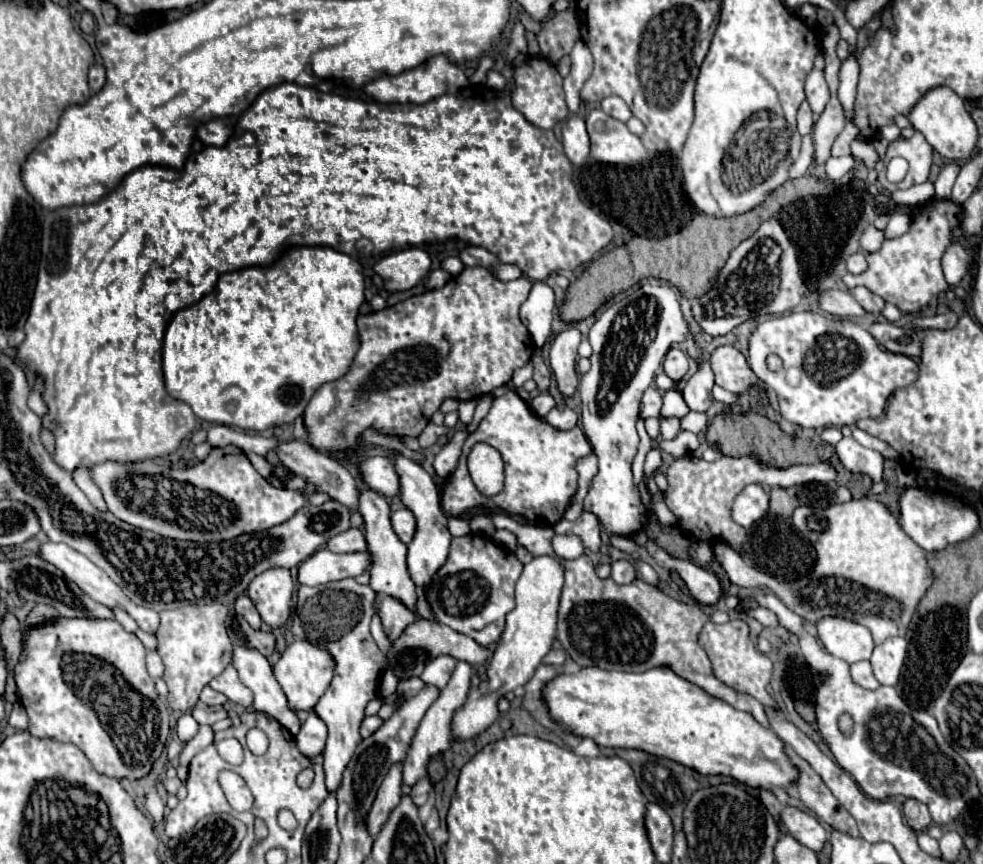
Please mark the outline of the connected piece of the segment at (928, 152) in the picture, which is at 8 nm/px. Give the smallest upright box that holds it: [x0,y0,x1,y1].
[878,133,932,191]

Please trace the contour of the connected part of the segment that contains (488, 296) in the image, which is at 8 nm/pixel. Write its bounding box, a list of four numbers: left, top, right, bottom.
[304,267,534,457]

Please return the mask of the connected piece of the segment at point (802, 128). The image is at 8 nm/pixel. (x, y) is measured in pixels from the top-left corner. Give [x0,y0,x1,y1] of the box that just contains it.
[798,101,814,135]

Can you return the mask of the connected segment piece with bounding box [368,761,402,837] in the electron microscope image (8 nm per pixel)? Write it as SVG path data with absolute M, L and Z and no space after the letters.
M402 761L394 763L390 767L388 775L384 777L384 781L382 781L382 785L378 789L376 801L374 801L372 809L370 809L368 829L370 829L372 837L376 837L380 833L380 829L388 821L390 813L400 803L400 797L402 797Z

